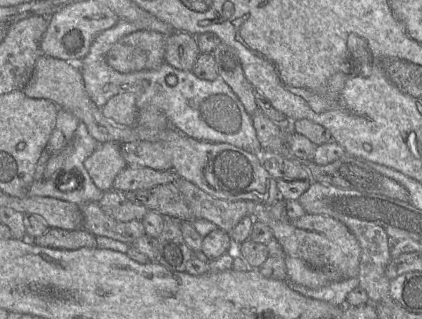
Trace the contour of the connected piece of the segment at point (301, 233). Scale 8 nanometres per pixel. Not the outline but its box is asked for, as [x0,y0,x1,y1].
[250,201,361,280]

